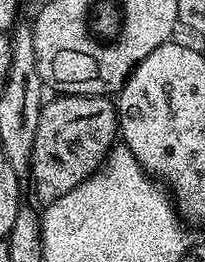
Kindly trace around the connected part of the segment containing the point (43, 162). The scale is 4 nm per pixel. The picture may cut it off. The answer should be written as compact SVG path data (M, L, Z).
M56 95L48 99L37 122L37 138L31 151L30 179L35 179L35 196L40 205L57 202L61 194L69 194L83 180L99 171L117 140L119 113L110 95Z

